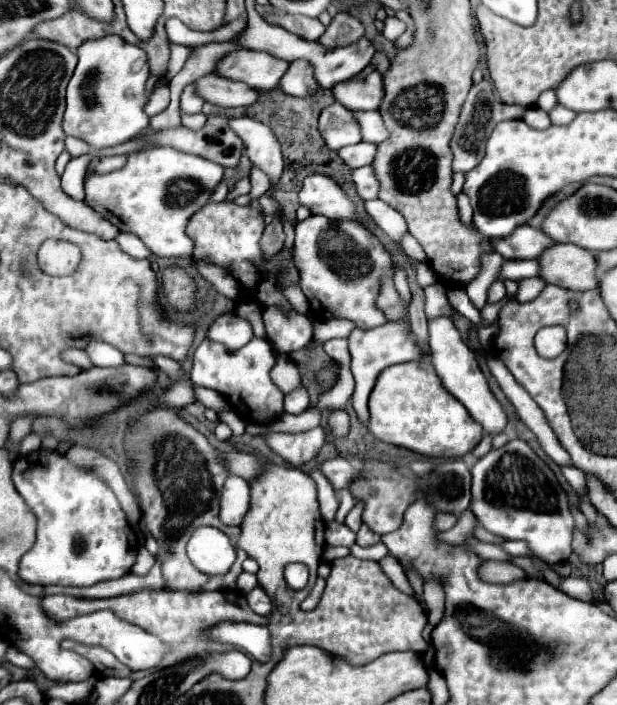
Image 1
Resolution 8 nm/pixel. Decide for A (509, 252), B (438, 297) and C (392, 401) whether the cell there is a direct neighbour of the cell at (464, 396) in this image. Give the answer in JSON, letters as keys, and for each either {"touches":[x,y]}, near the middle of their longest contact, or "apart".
{"A":"apart","B":{"touches":[440,315]},"C":{"touches":[455,397]}}

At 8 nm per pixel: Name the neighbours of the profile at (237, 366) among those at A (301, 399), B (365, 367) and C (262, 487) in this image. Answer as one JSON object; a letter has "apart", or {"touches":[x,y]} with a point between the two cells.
{"A":{"touches":[282,404]},"B":"apart","C":"apart"}

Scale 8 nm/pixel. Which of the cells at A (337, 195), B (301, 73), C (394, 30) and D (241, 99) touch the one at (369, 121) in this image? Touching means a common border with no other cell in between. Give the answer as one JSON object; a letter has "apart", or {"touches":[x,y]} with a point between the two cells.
{"A":"apart","B":"apart","C":"apart","D":"apart"}

